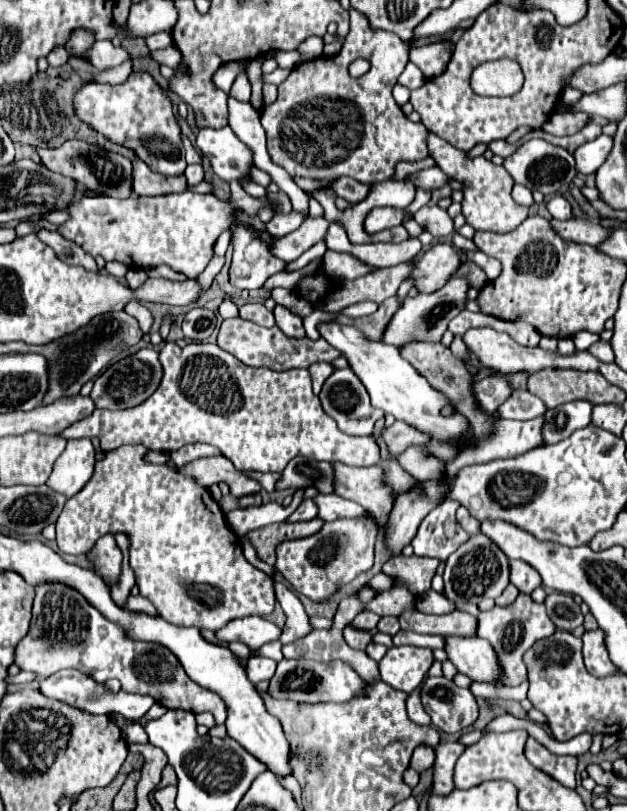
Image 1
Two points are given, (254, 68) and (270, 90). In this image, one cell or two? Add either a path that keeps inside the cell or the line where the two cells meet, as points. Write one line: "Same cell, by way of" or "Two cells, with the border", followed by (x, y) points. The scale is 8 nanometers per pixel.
Two cells, with the border (258, 110), (258, 106), (262, 103), (261, 96), (264, 84)

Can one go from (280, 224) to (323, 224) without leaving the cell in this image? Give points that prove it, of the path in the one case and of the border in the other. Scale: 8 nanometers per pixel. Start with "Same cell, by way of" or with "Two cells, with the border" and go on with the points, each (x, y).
Two cells, with the border (272, 238), (281, 238), (285, 235), (288, 235), (289, 233), (292, 233), (293, 231), (296, 231), (303, 224), (304, 218)

